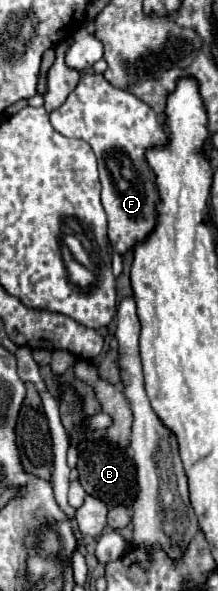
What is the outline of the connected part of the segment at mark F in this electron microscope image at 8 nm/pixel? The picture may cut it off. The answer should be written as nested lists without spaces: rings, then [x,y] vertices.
[[[82,73],[80,83],[76,89],[66,97],[66,101],[50,113],[50,123],[56,131],[60,131],[66,137],[80,137],[90,143],[96,159],[98,159],[98,171],[100,171],[100,183],[102,183],[102,205],[108,215],[108,239],[112,243],[112,249],[124,255],[128,249],[136,245],[146,233],[154,229],[154,203],[158,199],[158,191],[154,189],[154,173],[146,163],[146,149],[166,143],[164,127],[158,125],[158,117],[152,111],[150,105],[140,101],[130,91],[118,89],[110,85],[104,75],[100,73]]]

